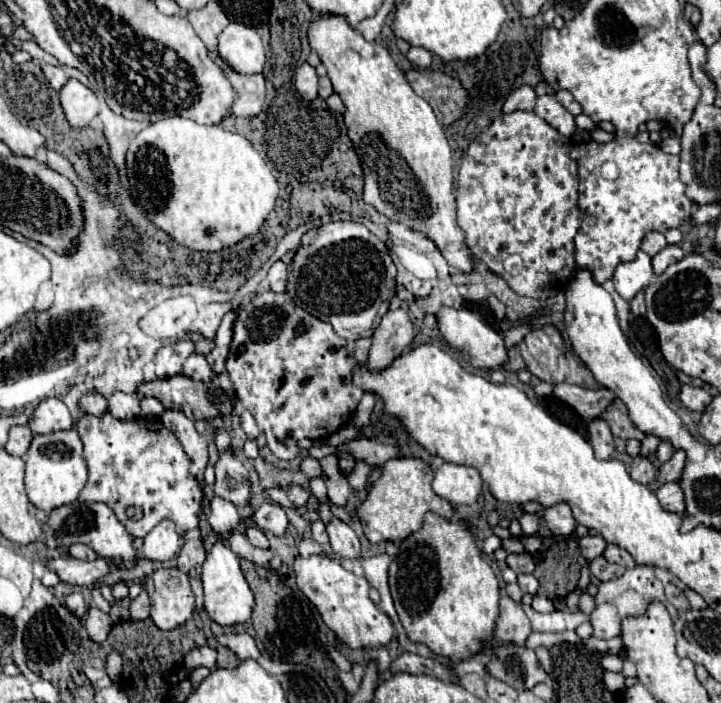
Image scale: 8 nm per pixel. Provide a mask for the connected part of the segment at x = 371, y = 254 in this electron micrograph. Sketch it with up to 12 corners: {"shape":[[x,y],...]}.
{"shape":[[362,222],[312,228],[286,294],[342,338],[372,336],[396,266]]}

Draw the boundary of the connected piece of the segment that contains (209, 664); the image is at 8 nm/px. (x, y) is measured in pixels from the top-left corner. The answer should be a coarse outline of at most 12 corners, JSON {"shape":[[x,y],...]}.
{"shape":[[200,646],[184,656],[186,668],[216,668],[216,650]]}

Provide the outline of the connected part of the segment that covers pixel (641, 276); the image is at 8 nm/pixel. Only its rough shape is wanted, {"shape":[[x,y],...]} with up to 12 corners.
{"shape":[[640,250],[632,262],[620,262],[612,282],[630,302],[650,284],[650,256]]}

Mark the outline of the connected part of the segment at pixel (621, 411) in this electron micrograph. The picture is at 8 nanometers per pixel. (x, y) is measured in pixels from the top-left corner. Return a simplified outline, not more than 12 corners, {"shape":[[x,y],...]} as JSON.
{"shape":[[620,400],[602,414],[614,436],[646,436],[630,422],[628,410]]}

